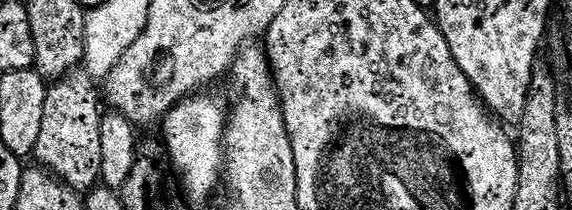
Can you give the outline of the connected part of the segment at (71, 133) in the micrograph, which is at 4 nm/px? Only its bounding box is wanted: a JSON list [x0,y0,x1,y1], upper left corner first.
[35,73,105,191]

